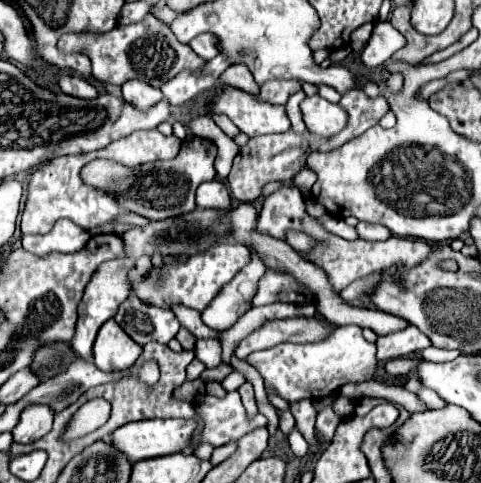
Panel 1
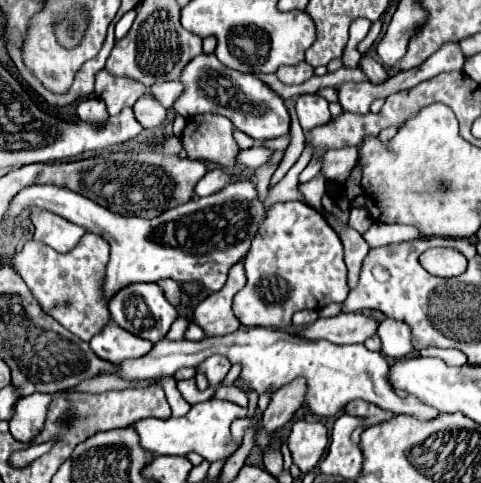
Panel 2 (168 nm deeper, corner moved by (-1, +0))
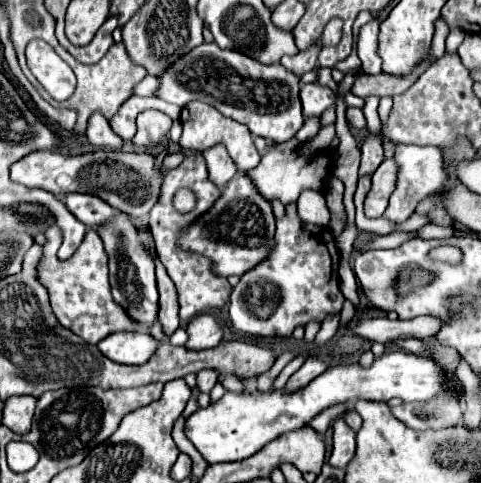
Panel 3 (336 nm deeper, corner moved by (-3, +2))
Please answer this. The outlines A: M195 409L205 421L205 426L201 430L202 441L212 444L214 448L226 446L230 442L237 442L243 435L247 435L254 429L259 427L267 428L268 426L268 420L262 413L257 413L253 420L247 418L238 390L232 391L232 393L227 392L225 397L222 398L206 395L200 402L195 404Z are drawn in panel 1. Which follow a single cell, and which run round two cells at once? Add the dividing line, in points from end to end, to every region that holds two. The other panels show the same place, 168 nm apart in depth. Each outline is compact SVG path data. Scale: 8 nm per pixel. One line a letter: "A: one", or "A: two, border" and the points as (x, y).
A: one

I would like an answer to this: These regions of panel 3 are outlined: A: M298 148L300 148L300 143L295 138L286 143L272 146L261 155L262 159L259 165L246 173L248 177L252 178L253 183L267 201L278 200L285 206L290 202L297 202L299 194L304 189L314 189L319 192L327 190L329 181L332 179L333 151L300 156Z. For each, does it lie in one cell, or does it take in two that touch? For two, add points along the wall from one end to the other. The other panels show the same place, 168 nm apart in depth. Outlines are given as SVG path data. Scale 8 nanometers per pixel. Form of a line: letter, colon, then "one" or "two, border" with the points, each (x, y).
A: one

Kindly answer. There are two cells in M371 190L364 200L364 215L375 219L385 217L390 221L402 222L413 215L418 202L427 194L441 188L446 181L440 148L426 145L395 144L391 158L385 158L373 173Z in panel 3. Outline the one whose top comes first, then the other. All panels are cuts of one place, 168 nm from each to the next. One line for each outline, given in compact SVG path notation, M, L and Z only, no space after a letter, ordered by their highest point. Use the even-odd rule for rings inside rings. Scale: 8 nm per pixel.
M395 144L391 150L391 159L397 165L397 177L393 194L390 195L387 210L383 217L390 221L402 222L413 215L418 202L427 194L441 188L442 182L446 181L445 170L440 148L426 145Z
M385 158L373 173L371 190L364 200L364 215L375 219L387 210L390 195L393 194L397 177L397 165L391 158Z

